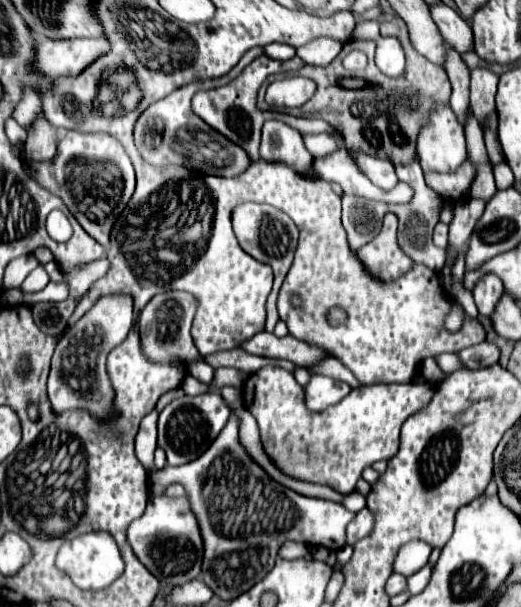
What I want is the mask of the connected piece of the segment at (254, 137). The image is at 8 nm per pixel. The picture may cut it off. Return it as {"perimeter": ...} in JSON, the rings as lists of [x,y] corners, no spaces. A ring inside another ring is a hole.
{"perimeter":[[[266,55],[254,59],[232,83],[224,85],[224,87],[218,87],[218,89],[210,89],[210,91],[198,91],[194,97],[192,97],[192,111],[202,117],[210,127],[214,127],[216,131],[220,131],[222,135],[226,135],[228,139],[232,139],[234,143],[246,147],[248,155],[252,157],[252,161],[258,159],[258,145],[260,145],[260,131],[262,131],[262,125],[268,121],[268,119],[278,119],[278,121],[284,121],[288,123],[290,127],[298,129],[300,133],[336,133],[334,127],[326,125],[326,121],[322,119],[304,119],[304,117],[292,117],[292,115],[280,115],[280,113],[270,113],[270,111],[258,111],[256,109],[256,93],[260,89],[260,85],[264,83],[264,79],[268,75],[274,75],[274,73],[282,73],[282,71],[296,71],[304,65],[304,61],[300,57],[294,57],[294,59],[288,59],[288,61],[276,61],[276,59],[270,59]]]}

